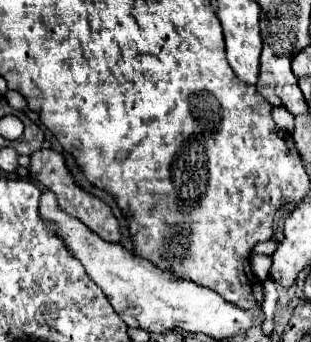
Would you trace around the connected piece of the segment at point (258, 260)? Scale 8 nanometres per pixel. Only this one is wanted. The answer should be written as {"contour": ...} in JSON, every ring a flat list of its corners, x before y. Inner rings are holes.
{"contour":[[252,255,252,271,262,279,266,281,266,275,268,275,268,267,272,265,272,259,268,255]]}

